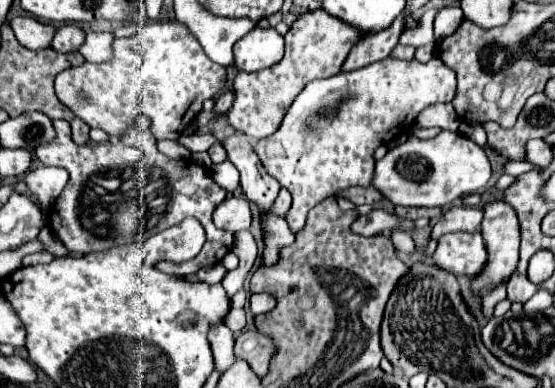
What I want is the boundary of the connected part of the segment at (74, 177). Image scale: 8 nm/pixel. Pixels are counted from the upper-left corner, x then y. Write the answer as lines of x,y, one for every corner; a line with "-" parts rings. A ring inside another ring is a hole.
55,119
53,127
57,131
57,137
47,143
47,145
39,145
35,149
37,159
43,165
59,165
63,169
69,171
69,183
65,187
65,191
57,197
57,201
53,203
47,219
49,219
49,229
53,235
57,235
57,239
75,255
85,255
91,251
101,251
101,249
109,249
113,245
125,245
125,243
141,243
143,239
137,237
149,237
161,229
167,229
179,221
183,221
185,217
195,217
199,219
199,223
205,227
207,231
207,241
201,249
201,253
185,263
169,263
169,261
159,261
157,269
163,273
171,273
171,275
193,275
197,273
201,267
205,265
215,265
219,263
233,245
233,233
229,231
221,231
213,225
211,221
211,213
215,211
215,207
225,199
225,191
213,183
209,171
201,165
197,165
191,159
169,159
163,153
157,151
155,147
155,139
151,137
149,149
145,151
143,161
137,167
129,167
123,165
123,161
111,151
109,145
97,145
97,143
89,143
89,145
75,145
71,139
71,127
67,121
63,119

